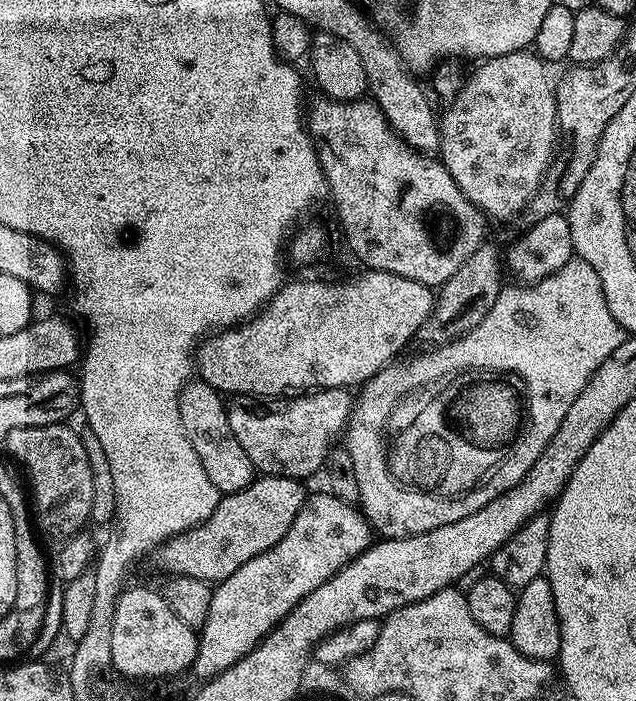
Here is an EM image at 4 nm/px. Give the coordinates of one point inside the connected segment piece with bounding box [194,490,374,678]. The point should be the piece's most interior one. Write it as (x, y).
(326, 534)

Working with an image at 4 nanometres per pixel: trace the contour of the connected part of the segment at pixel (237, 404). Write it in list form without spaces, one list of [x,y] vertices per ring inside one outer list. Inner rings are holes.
[[[325,388],[311,394],[296,394],[291,398],[268,398],[261,403],[257,397],[236,394],[227,401],[230,430],[238,438],[242,450],[250,458],[253,469],[266,476],[290,476],[303,481],[304,476],[312,476],[325,467],[332,439],[345,431],[348,416],[354,407],[353,393],[346,388]]]

